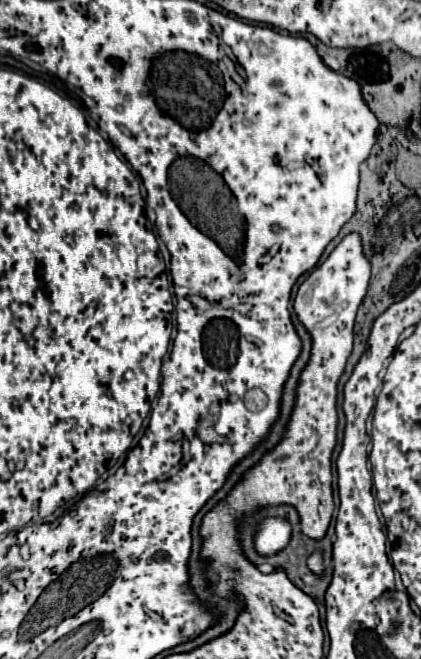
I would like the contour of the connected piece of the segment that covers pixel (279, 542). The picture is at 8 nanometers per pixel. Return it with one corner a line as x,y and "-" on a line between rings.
266,518
256,534
256,550
264,556
282,550
290,540
290,524
284,518

